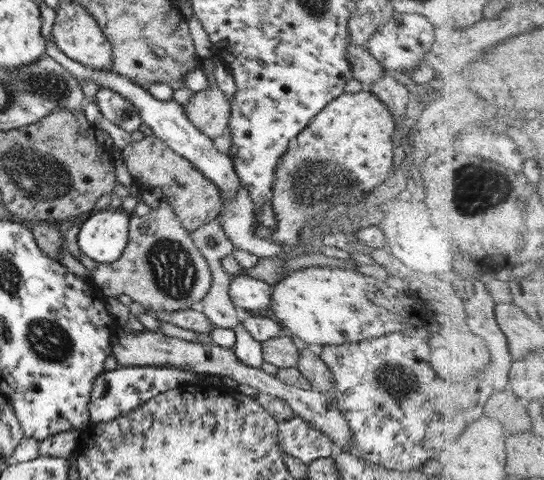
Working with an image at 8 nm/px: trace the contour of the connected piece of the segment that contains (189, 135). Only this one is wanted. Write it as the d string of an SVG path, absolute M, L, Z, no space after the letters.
M46 42L44 44L44 55L51 57L59 66L63 67L65 71L69 71L76 80L90 79L95 80L99 88L112 89L114 92L120 93L128 102L138 111L141 121L149 127L151 135L158 137L161 141L167 144L177 155L183 157L191 163L191 165L203 174L218 190L220 196L228 197L234 189L238 189L240 181L235 175L232 168L232 161L227 154L223 154L213 148L212 139L199 133L193 124L185 117L182 106L173 100L157 100L147 92L147 89L131 83L131 81L124 76L117 73L105 73L97 71L93 68L87 68L71 59L68 59L54 42Z

